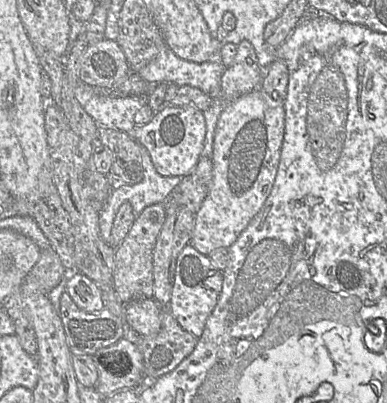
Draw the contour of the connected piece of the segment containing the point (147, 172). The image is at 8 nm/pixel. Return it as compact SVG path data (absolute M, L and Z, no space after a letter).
M138 145L138 148L144 172L143 180L138 184L123 184L113 188L99 214L100 236L109 245L113 221L123 203L129 203L137 216L150 205L163 204L181 181L181 177L160 175L147 149L141 145Z

